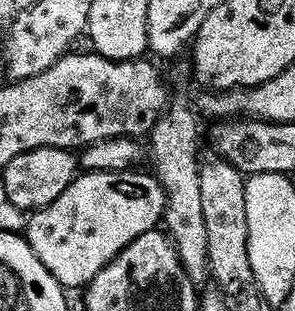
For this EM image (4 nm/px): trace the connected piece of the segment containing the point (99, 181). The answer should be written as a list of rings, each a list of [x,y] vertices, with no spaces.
[[[84,171],[57,202],[30,217],[25,235],[31,249],[64,289],[86,289],[121,250],[160,227],[167,210],[167,194],[154,175],[139,171]]]

